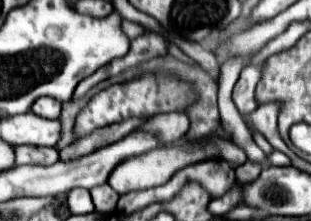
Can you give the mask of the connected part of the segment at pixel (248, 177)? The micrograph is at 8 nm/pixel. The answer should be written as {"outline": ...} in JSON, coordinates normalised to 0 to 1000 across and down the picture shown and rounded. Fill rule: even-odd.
{"outline":[[[791,729],[785,747],[759,756],[759,801],[772,828],[804,828],[810,810],[823,810],[823,792],[836,783],[836,738],[804,738]]]}

